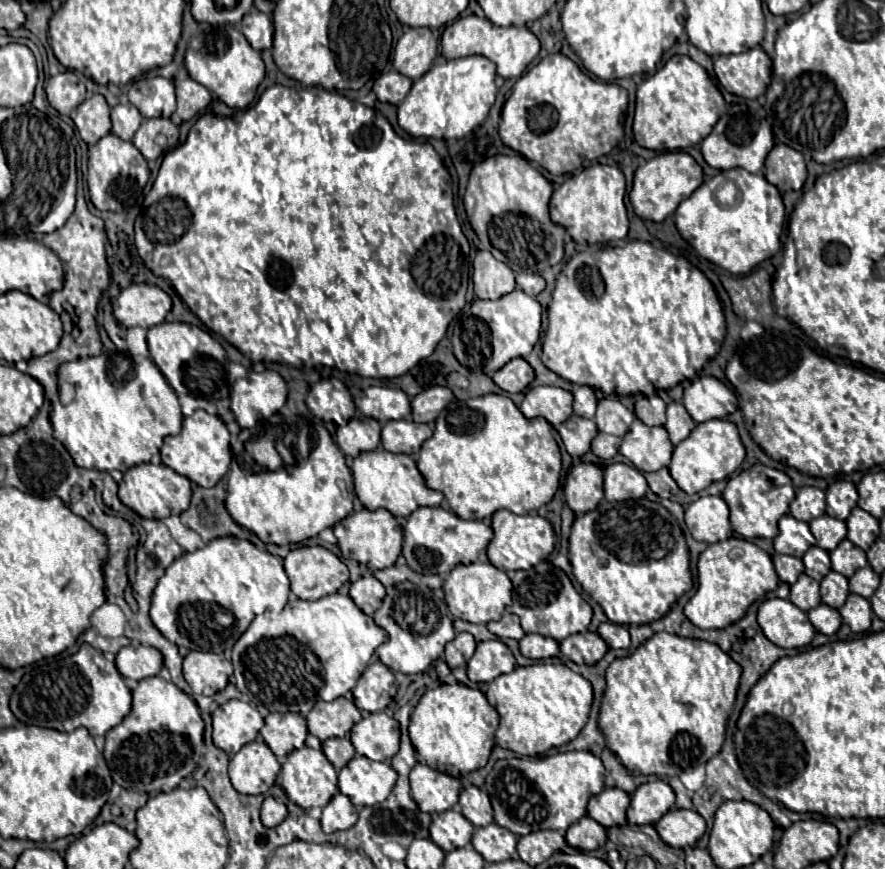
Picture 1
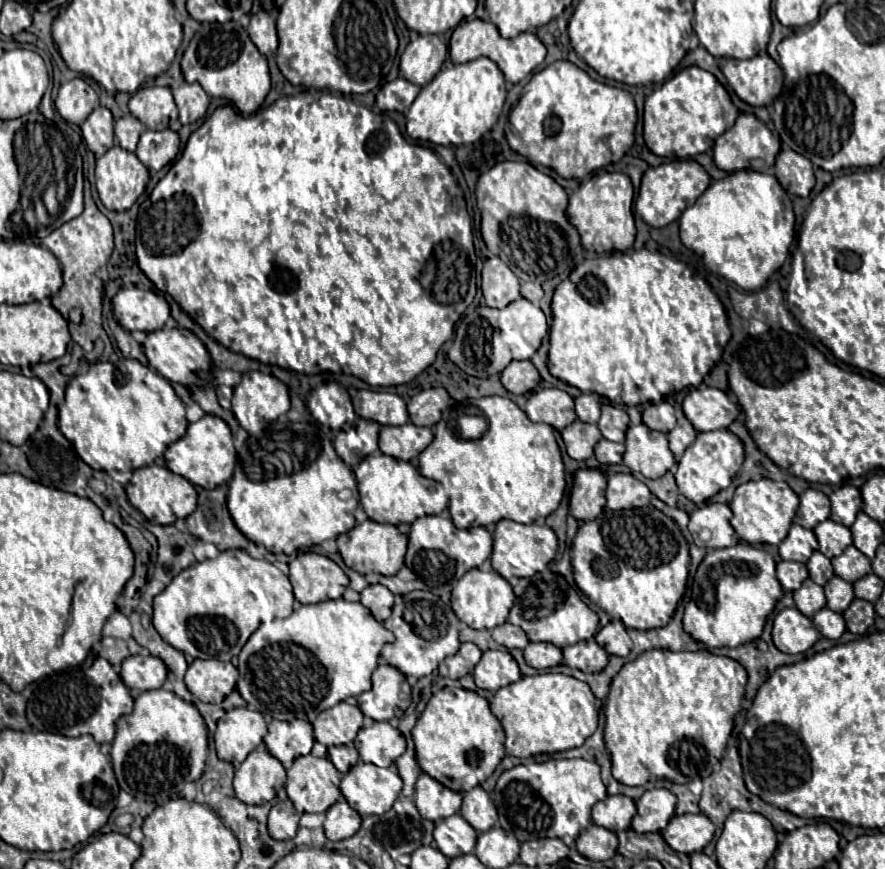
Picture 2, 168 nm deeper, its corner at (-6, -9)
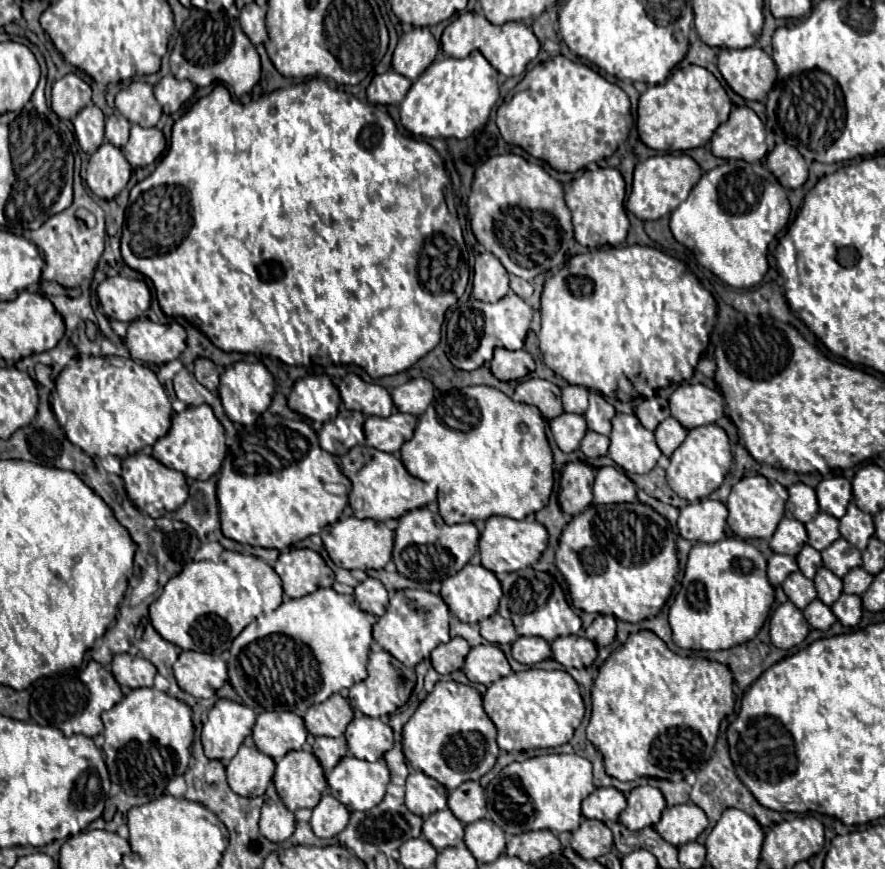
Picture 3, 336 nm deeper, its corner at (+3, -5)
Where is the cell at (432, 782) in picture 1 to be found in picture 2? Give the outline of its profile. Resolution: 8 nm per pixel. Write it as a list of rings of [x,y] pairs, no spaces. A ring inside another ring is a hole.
[[[421,773],[415,785],[415,805],[423,819],[439,821],[445,817],[451,817],[459,813],[459,807],[463,803],[463,795],[447,789],[427,773]]]

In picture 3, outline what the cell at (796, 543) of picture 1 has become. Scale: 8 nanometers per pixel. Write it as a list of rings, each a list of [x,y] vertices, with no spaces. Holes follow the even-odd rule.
[[[784,517],[776,529],[776,533],[770,539],[770,547],[774,553],[784,553],[784,555],[798,555],[798,551],[808,543],[806,529],[800,521]]]

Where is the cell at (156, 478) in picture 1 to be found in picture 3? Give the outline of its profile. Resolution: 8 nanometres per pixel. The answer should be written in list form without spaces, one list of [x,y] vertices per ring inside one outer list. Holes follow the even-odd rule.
[[[134,453],[134,455],[128,455],[126,459],[122,459],[122,479],[124,479],[126,493],[132,499],[132,503],[154,519],[162,517],[166,511],[176,511],[188,497],[186,477],[180,471],[162,465],[160,461],[156,461],[150,455]]]

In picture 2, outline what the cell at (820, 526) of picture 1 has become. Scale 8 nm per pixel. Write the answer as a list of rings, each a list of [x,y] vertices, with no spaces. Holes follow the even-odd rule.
[[[833,519],[819,523],[813,531],[815,531],[815,537],[819,541],[819,551],[829,559],[841,555],[853,543],[851,531],[845,525],[835,523]]]

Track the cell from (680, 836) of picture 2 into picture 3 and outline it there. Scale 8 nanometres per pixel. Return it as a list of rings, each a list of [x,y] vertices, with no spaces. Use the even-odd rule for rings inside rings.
[[[684,803],[666,807],[666,811],[662,811],[662,819],[654,825],[654,829],[660,833],[664,841],[678,847],[696,841],[696,837],[706,829],[706,825],[706,813],[694,803]]]

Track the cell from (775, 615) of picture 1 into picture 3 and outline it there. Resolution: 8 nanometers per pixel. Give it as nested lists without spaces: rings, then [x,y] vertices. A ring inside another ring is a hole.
[[[792,601],[782,603],[770,617],[770,637],[778,649],[790,649],[800,645],[810,631],[802,615],[802,633],[800,633],[800,609],[794,607]]]

